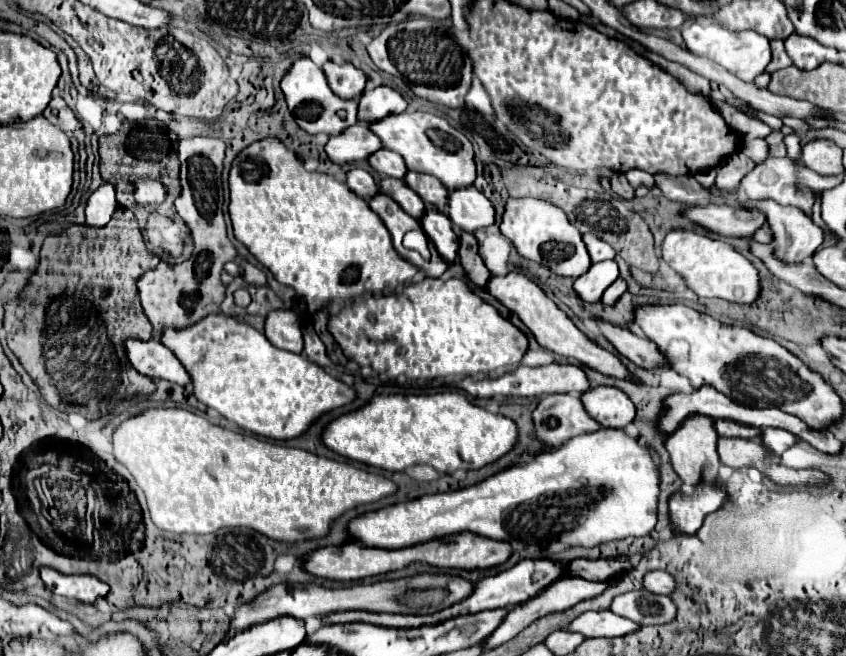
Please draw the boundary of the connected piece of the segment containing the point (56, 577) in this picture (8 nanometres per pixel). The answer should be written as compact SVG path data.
M40 567L40 577L54 595L74 597L82 603L94 603L98 595L108 593L108 585L96 575L64 575L52 567Z

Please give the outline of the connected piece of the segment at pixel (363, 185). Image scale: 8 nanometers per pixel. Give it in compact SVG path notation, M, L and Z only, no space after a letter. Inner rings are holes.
M352 169L352 171L348 171L346 185L348 185L356 195L360 195L360 197L364 197L364 199L372 199L372 197L376 197L376 195L380 193L378 183L376 183L374 177L372 177L368 171L364 171L364 169Z

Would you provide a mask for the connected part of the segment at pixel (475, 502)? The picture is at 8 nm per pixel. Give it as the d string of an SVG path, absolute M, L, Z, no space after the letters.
M598 429L594 433L584 433L570 439L558 449L538 453L530 463L522 467L508 467L484 479L482 483L440 495L422 495L382 507L378 511L360 513L350 519L348 535L352 541L378 549L412 547L460 531L472 531L480 535L480 529L484 537L500 541L538 543L542 547L552 541L562 541L568 545L594 547L602 541L642 537L654 529L658 481L658 463L652 459L650 449L640 447L638 441L628 437L622 429Z

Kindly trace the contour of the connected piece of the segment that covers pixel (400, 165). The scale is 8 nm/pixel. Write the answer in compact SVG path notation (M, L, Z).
M380 149L376 151L374 155L370 155L368 163L382 175L386 177L394 177L394 179L404 179L408 169L406 169L406 163L404 159L394 153L394 151L388 151L388 149Z

